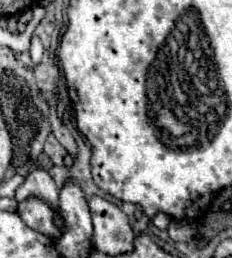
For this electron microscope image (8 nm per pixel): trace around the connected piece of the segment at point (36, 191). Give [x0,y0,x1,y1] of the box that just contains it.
[16,166,60,212]

